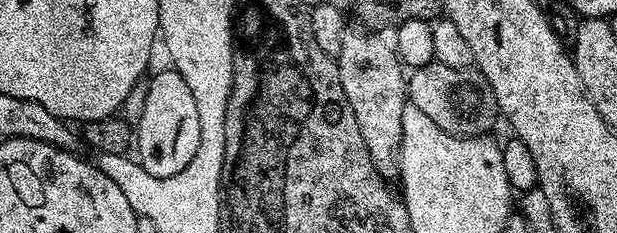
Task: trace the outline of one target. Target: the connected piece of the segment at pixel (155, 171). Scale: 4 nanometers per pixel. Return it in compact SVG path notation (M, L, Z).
M166 70L150 76L145 113L137 124L137 161L145 173L153 177L173 177L173 173L181 173L181 169L193 161L193 153L197 153L197 145L201 141L201 121L197 117L193 93L189 93L189 85L185 85L185 77L181 77L181 73Z

